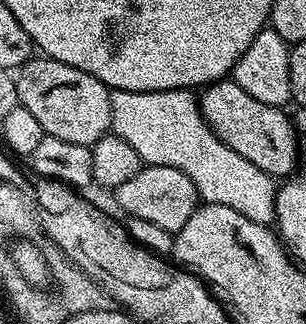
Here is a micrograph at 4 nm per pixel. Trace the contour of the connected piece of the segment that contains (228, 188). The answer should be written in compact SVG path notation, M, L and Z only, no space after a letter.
M170 89L169 91L112 91L110 109L112 110L111 134L122 137L126 145L134 148L140 155L141 164L150 167L173 167L182 169L190 181L194 181L197 196L204 203L226 205L250 221L271 224L276 218L277 180L268 175L258 165L250 165L246 157L238 157L230 145L226 145L210 129L210 125L200 112L199 98L188 89Z

